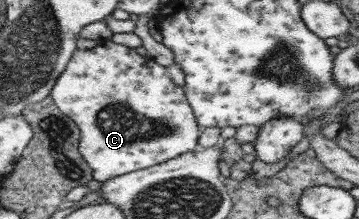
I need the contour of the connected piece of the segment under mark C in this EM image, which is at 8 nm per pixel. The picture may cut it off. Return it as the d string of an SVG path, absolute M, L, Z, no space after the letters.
M100 42L88 50L77 49L65 70L56 78L51 98L57 108L79 127L78 151L89 163L95 180L106 181L193 151L201 127L185 96L184 88L173 83L167 68L151 56L139 55L135 48L113 42Z

